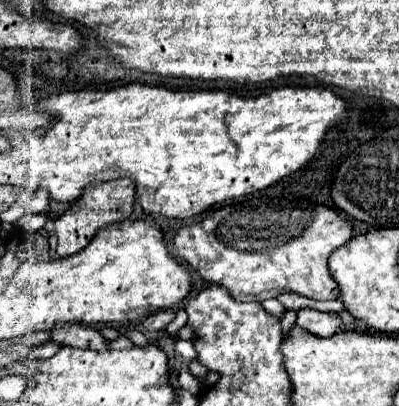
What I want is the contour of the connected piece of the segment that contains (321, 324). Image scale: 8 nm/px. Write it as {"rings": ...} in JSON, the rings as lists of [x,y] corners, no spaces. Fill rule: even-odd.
{"rings":[[[301,309],[297,311],[297,325],[307,329],[319,337],[331,337],[337,333],[341,325],[341,317],[337,313],[321,313],[315,309]]]}

